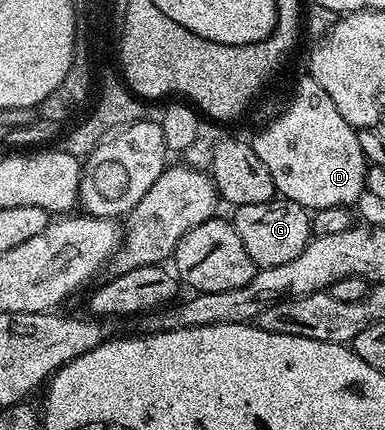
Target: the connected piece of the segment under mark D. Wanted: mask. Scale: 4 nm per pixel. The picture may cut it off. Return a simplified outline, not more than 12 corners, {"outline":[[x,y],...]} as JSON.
{"outline":[[311,78],[251,139],[310,212],[366,194],[357,131]]}

